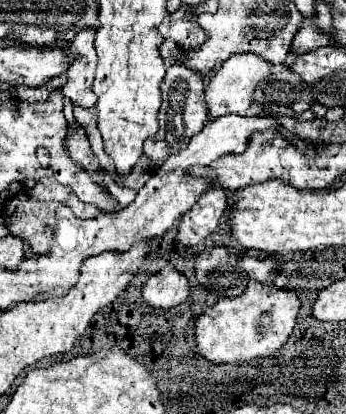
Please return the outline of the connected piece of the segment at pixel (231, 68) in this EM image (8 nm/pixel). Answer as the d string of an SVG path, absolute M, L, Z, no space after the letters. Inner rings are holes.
M233 55L231 59L227 59L211 77L211 81L205 85L205 95L203 101L207 105L207 115L211 119L217 119L221 115L247 115L249 107L251 107L251 97L255 93L255 83L259 83L259 79L267 79L267 71L271 69L271 65L265 59L259 59L257 55Z

